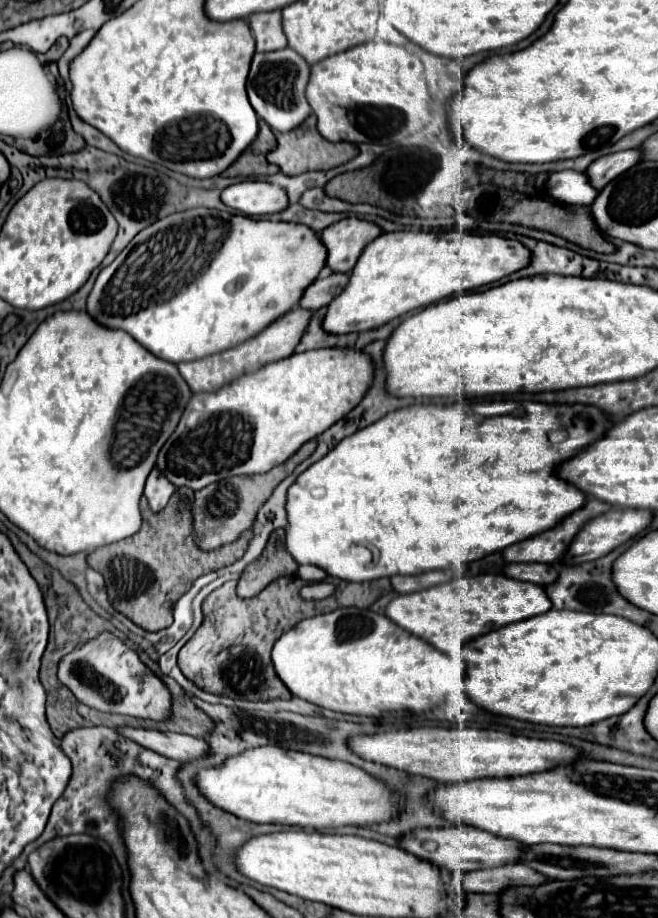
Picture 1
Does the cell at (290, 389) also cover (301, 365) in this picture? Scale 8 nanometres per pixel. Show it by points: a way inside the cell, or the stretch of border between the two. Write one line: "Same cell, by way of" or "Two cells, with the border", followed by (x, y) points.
Same cell, by way of (293, 377)

